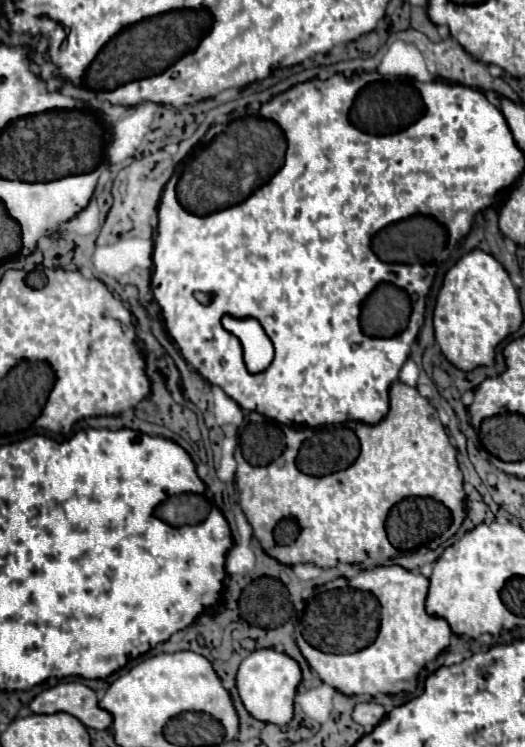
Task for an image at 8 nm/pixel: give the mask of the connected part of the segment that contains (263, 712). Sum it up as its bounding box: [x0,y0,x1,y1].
[236,649,302,725]

